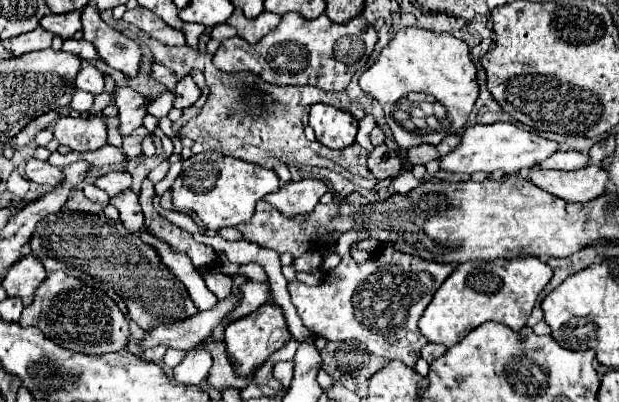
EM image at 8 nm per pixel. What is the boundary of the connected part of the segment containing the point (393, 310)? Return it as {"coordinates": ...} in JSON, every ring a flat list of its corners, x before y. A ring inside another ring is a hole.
{"coordinates":[[383,245,367,263,355,263,351,253,343,249,337,253,341,255,341,263,325,273,321,285,311,287,301,281,287,285,303,325,315,337,325,337,327,341,357,339,365,343,373,355,387,361,399,359,415,367,419,351,427,343,417,327,417,319,455,267,399,253,393,245]]}

